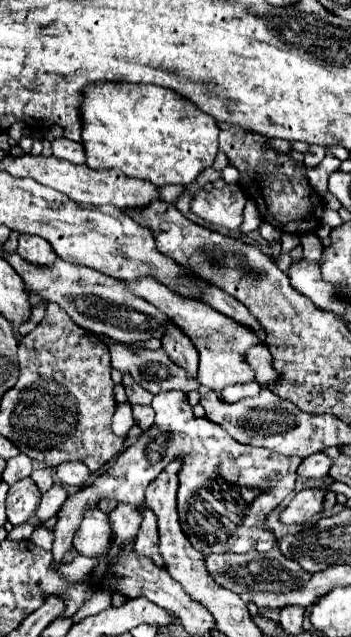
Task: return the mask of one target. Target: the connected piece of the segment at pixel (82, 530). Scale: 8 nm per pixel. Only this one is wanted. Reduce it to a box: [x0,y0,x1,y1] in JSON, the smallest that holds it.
[73,509,113,557]

